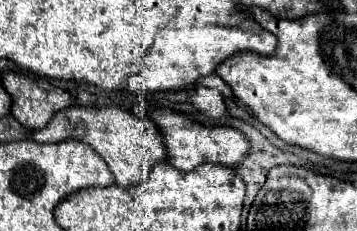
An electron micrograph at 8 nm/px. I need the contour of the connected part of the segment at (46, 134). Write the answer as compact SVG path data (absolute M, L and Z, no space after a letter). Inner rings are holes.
M72 104L68 108L58 110L46 128L42 130L30 130L30 138L36 142L60 142L60 140L80 140L90 144L98 156L108 164L110 172L114 174L116 182L120 186L134 186L144 176L148 176L148 170L158 164L166 162L166 148L162 142L162 134L158 134L158 128L152 126L152 122L142 120L118 106L82 106Z

